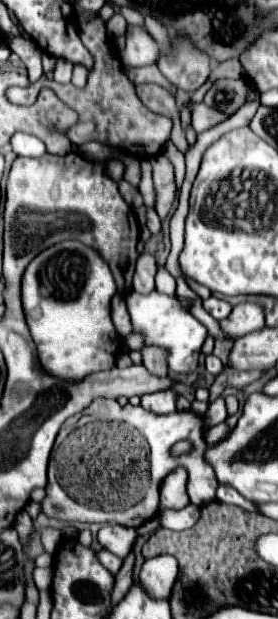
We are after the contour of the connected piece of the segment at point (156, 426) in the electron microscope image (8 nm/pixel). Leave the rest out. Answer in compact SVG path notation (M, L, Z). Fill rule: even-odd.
M102 398L95 399L88 408L90 408L88 415L80 415L80 419L74 417L72 421L68 421L56 437L50 463L52 461L56 463L58 479L56 479L56 473L50 471L48 485L46 485L48 495L42 503L42 509L48 517L58 517L64 521L86 521L86 523L112 523L114 521L118 525L136 529L144 521L156 515L158 503L160 503L160 485L164 477L178 467L184 467L188 471L186 491L190 503L202 507L216 499L218 479L212 465L206 461L208 445L204 439L202 415L194 411L174 411L168 415L156 415L142 409L141 405L133 406L128 403L121 406L114 399ZM180 439L192 441L194 451L184 457L172 457L170 447ZM148 449L150 449L150 459L146 459ZM96 457L108 457L108 465L96 467ZM128 457L142 459L140 461L142 475L150 475L150 485L138 503L132 503L128 509L120 509L120 507L126 507L126 497L130 503L130 463L126 461ZM120 493L124 495L124 503L120 501ZM110 495L116 497L116 503L112 503L112 509L120 509L120 511L108 511L110 503L106 503L106 499Z

